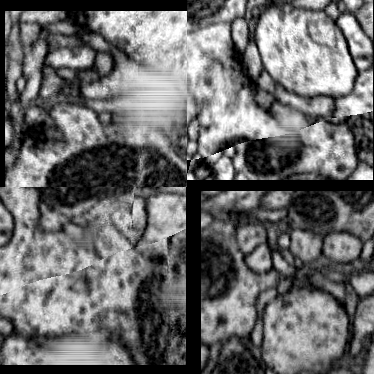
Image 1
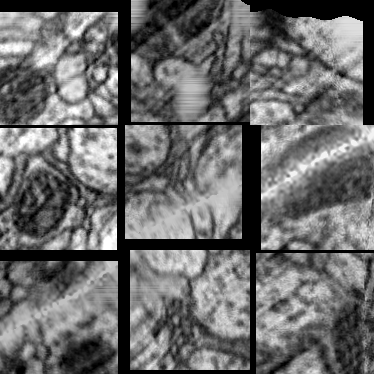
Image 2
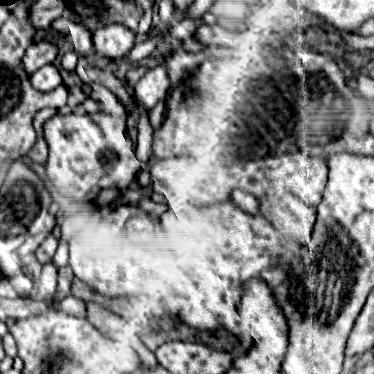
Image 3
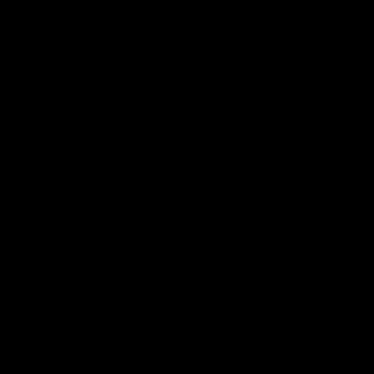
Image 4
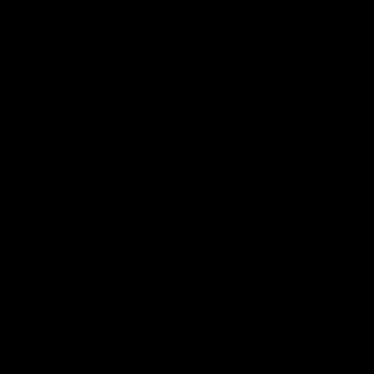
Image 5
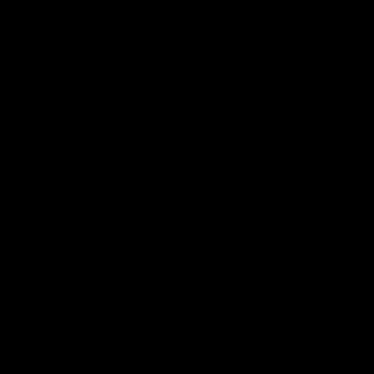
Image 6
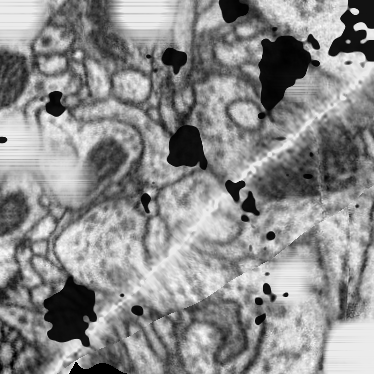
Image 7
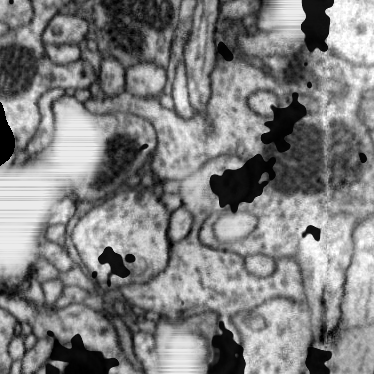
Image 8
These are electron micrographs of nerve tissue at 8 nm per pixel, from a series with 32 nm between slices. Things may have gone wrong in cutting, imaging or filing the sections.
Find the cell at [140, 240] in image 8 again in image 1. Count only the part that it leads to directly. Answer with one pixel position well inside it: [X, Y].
[299, 49]

